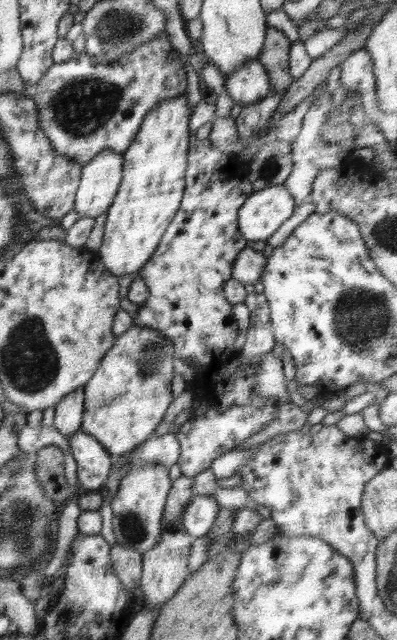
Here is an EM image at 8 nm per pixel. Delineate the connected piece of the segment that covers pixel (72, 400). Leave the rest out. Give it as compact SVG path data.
M79 386L70 394L61 398L61 402L55 406L55 422L52 426L69 439L69 434L77 432L81 427L84 411L84 386Z

